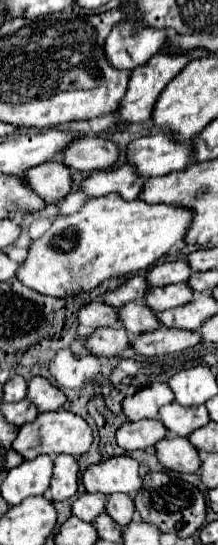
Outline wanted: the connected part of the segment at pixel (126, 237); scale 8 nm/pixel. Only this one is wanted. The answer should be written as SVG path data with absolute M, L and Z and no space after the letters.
M119 196L91 198L79 212L57 216L53 226L39 240L31 242L27 260L17 270L17 278L27 288L53 298L89 292L109 278L125 278L147 270L173 244L183 240L187 224L191 224L191 212L187 208L153 206L141 200L125 202Z

